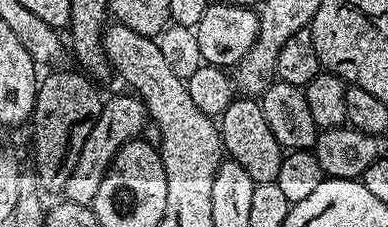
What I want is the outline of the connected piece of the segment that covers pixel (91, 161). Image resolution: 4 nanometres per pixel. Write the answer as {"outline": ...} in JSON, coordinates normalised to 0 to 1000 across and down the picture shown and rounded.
{"outline":[[[338,410],[330,414],[309,414],[289,436],[281,427],[271,445],[242,564],[232,564],[232,599],[222,599],[222,634],[201,687],[201,722],[180,767],[180,793],[170,793],[165,815],[160,855],[173,885],[219,916],[235,912],[242,863],[253,855],[253,811],[263,811],[294,687],[327,626],[358,612],[369,595],[361,586],[369,581],[371,551],[384,551],[387,507],[369,449]]]}

